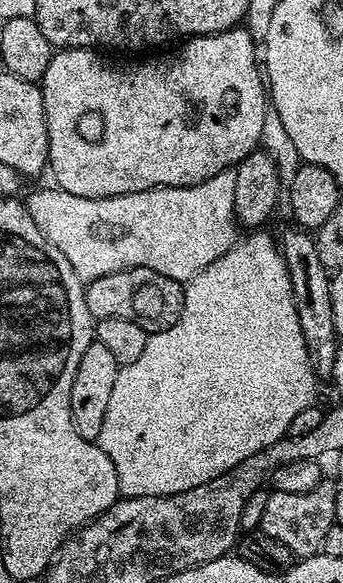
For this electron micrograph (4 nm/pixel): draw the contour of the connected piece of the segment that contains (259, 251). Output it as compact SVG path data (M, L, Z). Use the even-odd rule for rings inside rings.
M250 232L234 246L224 252L208 268L185 283L184 309L180 320L172 324L172 328L161 330L159 334L149 335L144 344L144 352L133 364L121 367L116 376L116 385L112 388L112 400L108 400L108 412L104 412L104 425L100 428L100 436L96 439L98 446L112 460L112 468L116 468L116 480L121 497L139 498L140 496L168 496L188 492L192 488L200 488L200 484L208 484L208 480L216 480L224 472L236 468L248 456L256 456L268 444L276 444L287 437L292 420L299 412L304 412L315 401L314 385L316 379L310 366L308 348L304 348L304 332L300 332L300 316L296 316L296 300L290 283L290 273L282 251L278 249L275 235L266 232Z

